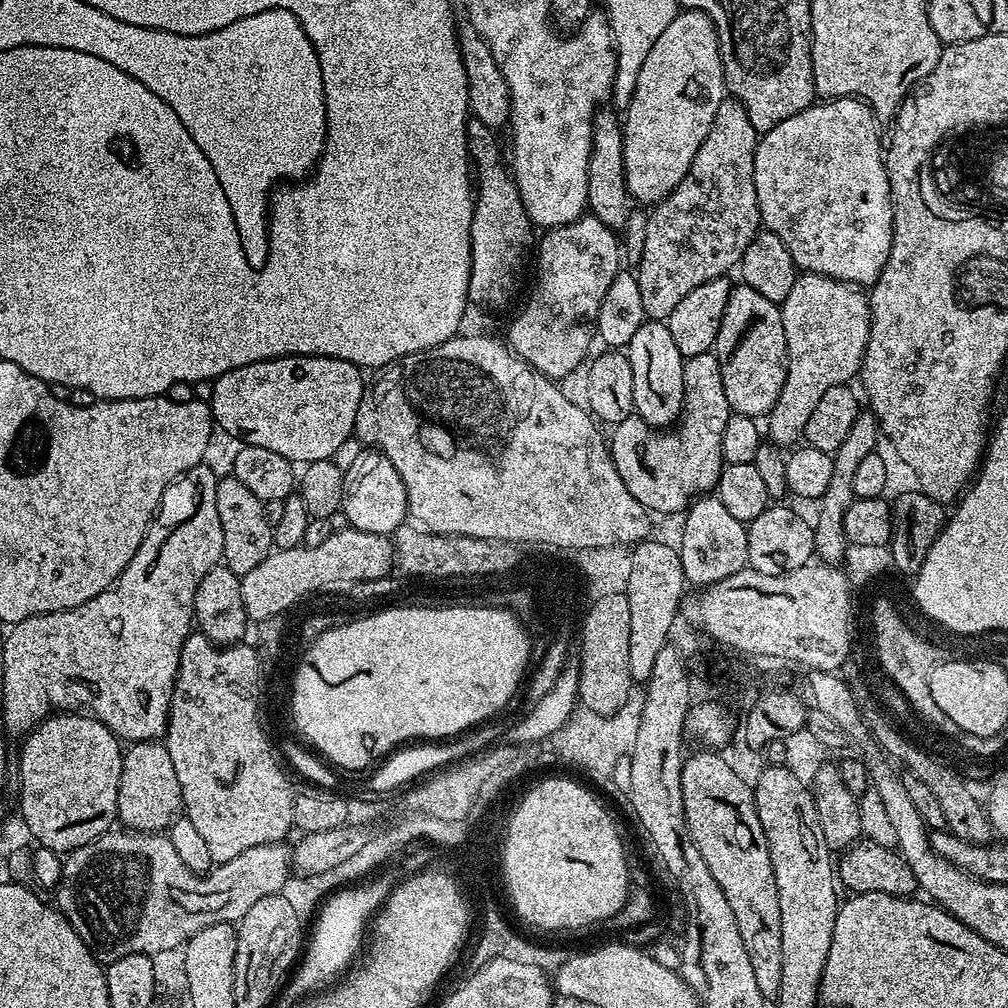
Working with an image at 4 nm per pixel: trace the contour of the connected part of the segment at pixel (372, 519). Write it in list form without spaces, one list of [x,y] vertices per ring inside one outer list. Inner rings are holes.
[[[360,450],[352,460],[352,465],[347,465],[344,474],[344,497],[342,498],[342,516],[345,516],[347,527],[366,530],[370,534],[388,536],[392,534],[400,524],[405,523],[408,516],[408,499],[406,498],[406,486],[394,470],[394,462],[386,458],[381,452],[375,450]]]

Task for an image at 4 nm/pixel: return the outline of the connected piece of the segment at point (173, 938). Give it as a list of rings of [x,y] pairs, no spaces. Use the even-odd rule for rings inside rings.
[[[116,831],[103,832],[94,842],[67,853],[63,857],[64,869],[60,875],[60,883],[54,889],[54,895],[56,895],[56,900],[54,899],[55,907],[60,909],[61,914],[70,922],[70,926],[74,926],[78,938],[82,938],[84,945],[93,952],[96,959],[104,966],[118,962],[130,954],[142,954],[143,956],[152,957],[158,954],[159,951],[179,949],[187,944],[189,938],[194,934],[198,934],[198,930],[202,930],[206,926],[238,922],[246,914],[246,910],[250,910],[250,906],[254,906],[254,902],[258,902],[258,898],[280,894],[284,884],[290,877],[290,867],[285,863],[285,853],[281,848],[269,848],[268,845],[254,846],[254,850],[246,850],[244,853],[238,854],[238,858],[234,858],[225,864],[216,864],[211,872],[201,874],[190,870],[190,866],[186,866],[186,862],[182,862],[182,858],[178,858],[178,853],[175,852],[174,846],[168,841],[167,835],[158,832]]]

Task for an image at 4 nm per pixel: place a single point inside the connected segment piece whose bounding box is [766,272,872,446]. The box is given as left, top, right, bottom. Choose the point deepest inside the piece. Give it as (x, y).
(827, 322)

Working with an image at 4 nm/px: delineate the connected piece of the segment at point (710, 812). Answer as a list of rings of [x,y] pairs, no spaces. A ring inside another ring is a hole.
[[[696,750],[693,756],[689,755],[682,766],[682,806],[686,810],[686,822],[692,835],[694,846],[702,854],[710,874],[714,874],[714,882],[722,886],[722,894],[726,894],[726,902],[730,902],[730,910],[734,914],[734,922],[738,922],[738,934],[742,938],[742,946],[746,946],[746,954],[750,958],[750,966],[754,969],[754,979],[758,981],[758,990],[762,990],[765,998],[776,998],[780,995],[782,986],[782,909],[778,906],[778,886],[774,882],[774,866],[770,862],[770,850],[766,846],[766,834],[762,834],[762,822],[758,822],[758,810],[756,809],[756,793],[753,785],[748,784],[720,757],[716,750]]]

